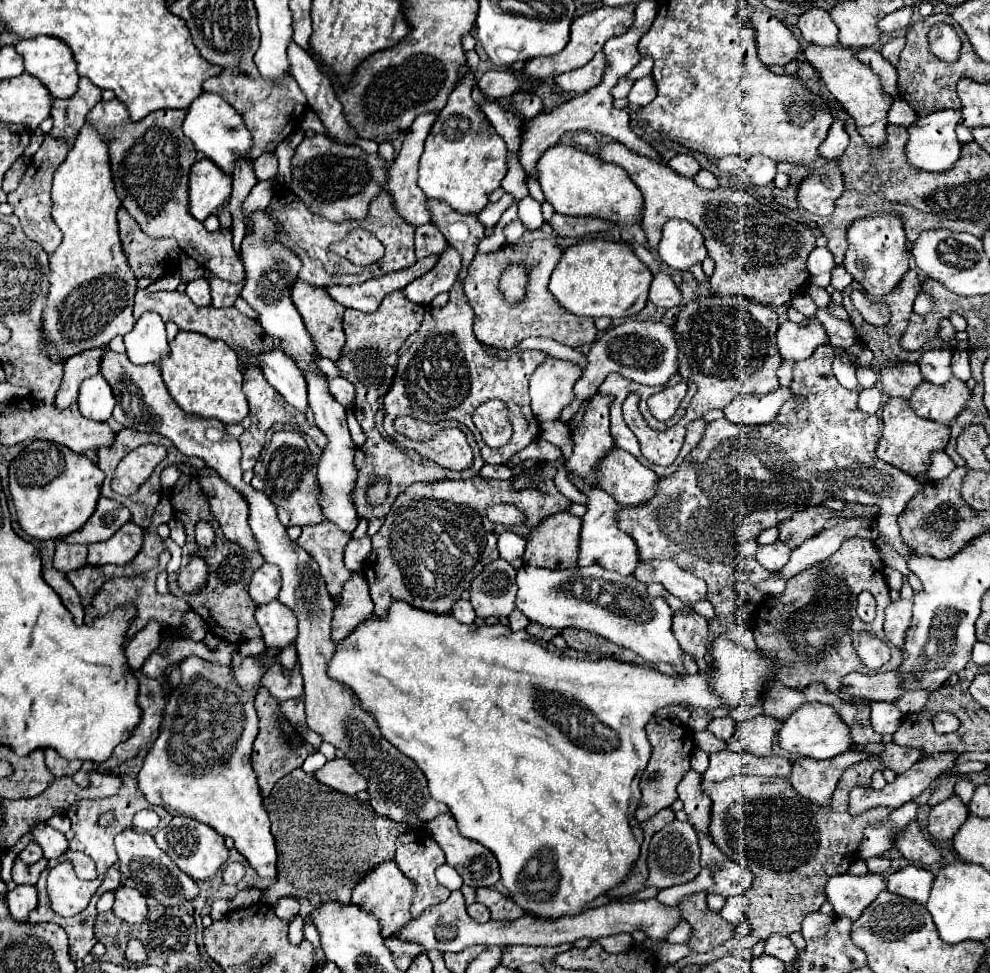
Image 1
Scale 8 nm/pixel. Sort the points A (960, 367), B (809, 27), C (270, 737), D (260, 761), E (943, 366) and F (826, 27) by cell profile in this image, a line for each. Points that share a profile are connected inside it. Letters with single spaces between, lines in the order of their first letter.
A
B F
C D
E

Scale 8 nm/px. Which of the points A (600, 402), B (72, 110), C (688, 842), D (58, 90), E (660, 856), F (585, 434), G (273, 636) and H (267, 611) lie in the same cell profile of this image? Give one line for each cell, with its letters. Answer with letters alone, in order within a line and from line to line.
A F
B
C E
D
G H

